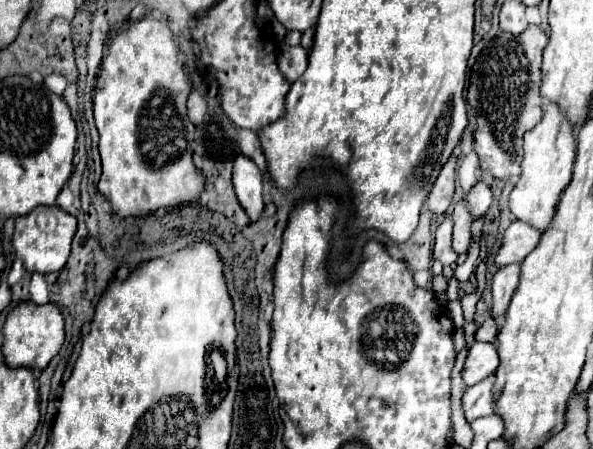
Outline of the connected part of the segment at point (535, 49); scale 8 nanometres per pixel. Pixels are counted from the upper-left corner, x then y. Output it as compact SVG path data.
M534 24L518 36L500 32L488 42L472 66L466 98L478 116L474 150L480 158L480 168L498 180L516 180L520 176L524 154L522 136L542 118L544 100L540 96L540 62L546 42L546 32Z

